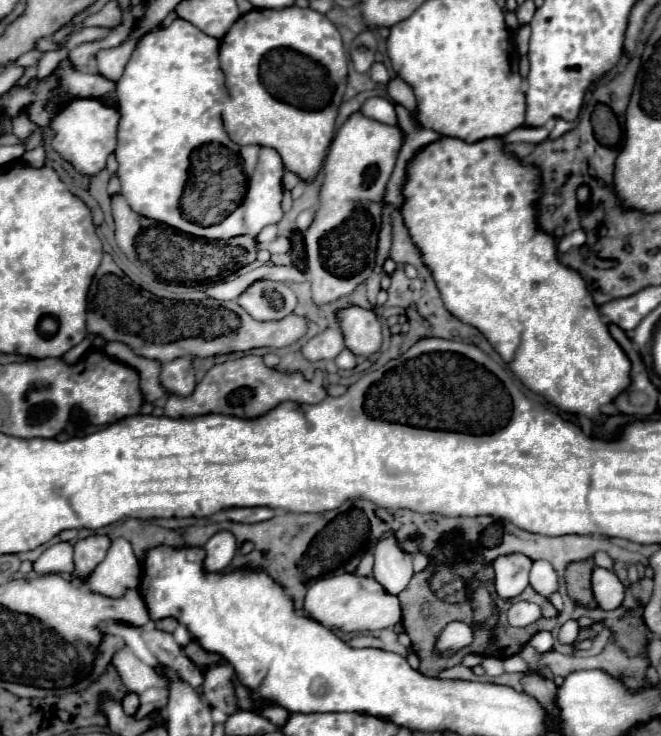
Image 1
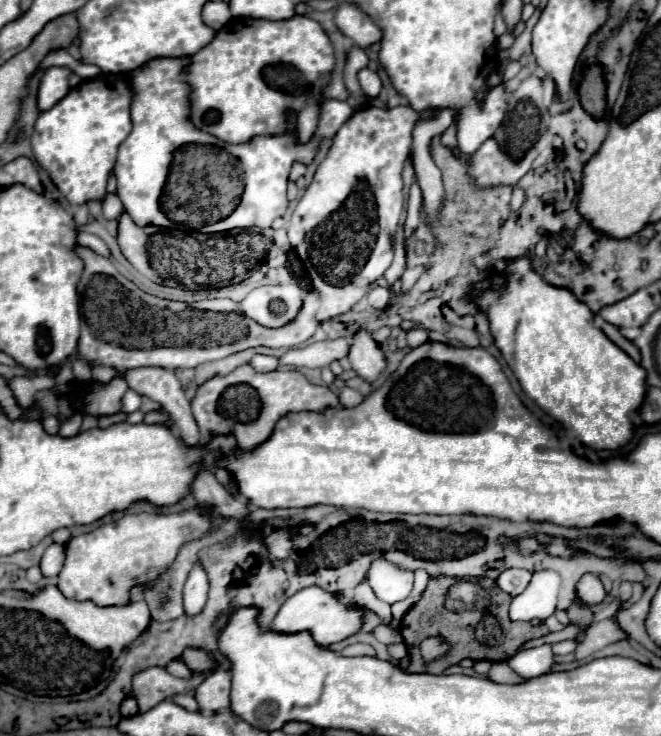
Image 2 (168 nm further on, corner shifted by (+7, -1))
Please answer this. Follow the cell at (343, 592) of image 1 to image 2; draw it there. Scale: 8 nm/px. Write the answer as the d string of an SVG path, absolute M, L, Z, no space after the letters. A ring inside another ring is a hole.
M304 588L302 592L296 592L292 598L288 598L280 612L274 618L272 630L278 632L302 632L308 630L312 638L320 646L330 646L334 642L340 642L352 634L356 634L364 624L364 608L356 604L344 602L342 596L334 596L334 592L322 592L322 588Z

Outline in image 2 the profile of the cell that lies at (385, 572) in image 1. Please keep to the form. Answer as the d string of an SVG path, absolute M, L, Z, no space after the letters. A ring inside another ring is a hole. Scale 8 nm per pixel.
M374 560L368 572L368 582L374 594L388 604L404 600L412 592L412 580L412 572L406 572L386 560Z

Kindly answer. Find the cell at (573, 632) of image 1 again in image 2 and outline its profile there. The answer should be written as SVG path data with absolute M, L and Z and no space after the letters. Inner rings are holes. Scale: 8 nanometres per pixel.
M538 646L538 648L530 648L530 650L518 650L510 660L510 668L520 674L522 678L530 680L530 678L538 678L546 672L550 672L550 666L554 662L554 654L552 654L552 646Z

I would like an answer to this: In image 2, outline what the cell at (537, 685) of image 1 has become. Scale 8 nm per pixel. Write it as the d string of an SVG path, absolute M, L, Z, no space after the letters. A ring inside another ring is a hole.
M494 662L490 672L488 672L488 678L492 682L500 682L500 684L520 684L520 682L524 682L524 678L518 676L506 662Z

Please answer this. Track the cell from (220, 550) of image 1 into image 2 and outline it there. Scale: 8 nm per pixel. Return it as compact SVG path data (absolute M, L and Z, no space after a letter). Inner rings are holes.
M196 562L188 574L186 584L184 584L184 610L186 610L186 614L190 614L190 616L198 614L206 604L206 596L208 596L208 576L206 576L204 566L200 562Z

